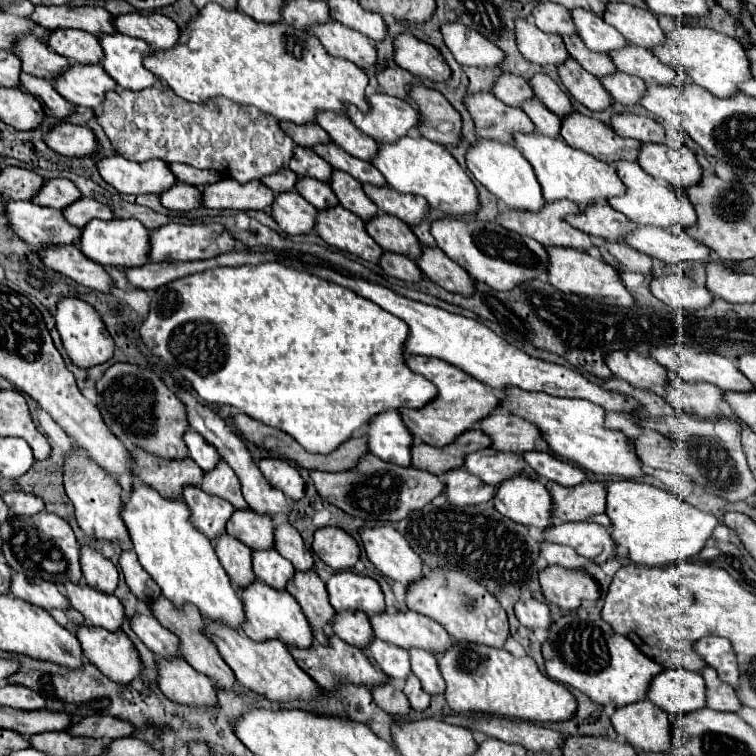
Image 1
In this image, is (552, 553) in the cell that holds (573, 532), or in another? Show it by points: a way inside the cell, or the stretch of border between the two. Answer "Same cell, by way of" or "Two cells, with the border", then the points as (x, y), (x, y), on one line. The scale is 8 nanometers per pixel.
Two cells, with the border (544, 541), (571, 546), (580, 556), (585, 556), (594, 561), (595, 565)

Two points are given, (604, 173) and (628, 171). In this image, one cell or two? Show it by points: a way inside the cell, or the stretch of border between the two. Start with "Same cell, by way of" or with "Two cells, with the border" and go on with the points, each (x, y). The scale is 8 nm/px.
Two cells, with the border (608, 203), (610, 198), (623, 196), (627, 190), (626, 185), (618, 176), (615, 165)

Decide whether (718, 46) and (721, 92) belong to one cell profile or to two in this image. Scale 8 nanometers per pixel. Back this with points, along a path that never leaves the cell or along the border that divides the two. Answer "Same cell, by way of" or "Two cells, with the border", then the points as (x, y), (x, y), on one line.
Same cell, by way of (718, 61), (713, 71)

